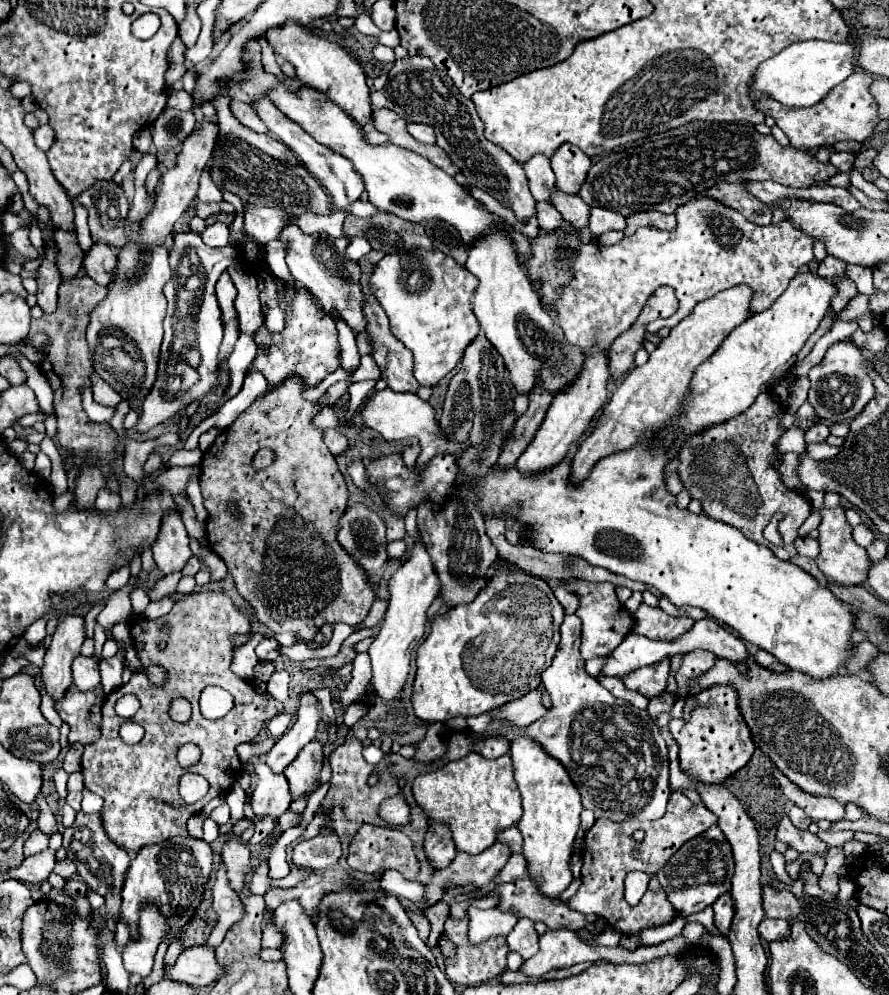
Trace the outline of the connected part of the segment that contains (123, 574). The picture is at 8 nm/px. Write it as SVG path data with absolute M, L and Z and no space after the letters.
M124 566L124 568L120 568L118 572L114 572L114 574L108 576L106 586L108 586L110 590L120 590L120 588L128 582L128 578L130 578L130 568Z

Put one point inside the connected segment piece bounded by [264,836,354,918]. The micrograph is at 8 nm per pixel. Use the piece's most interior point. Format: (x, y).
(319, 855)

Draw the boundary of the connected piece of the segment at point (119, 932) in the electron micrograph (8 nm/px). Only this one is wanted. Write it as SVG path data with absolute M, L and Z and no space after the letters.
M118 920L118 924L116 924L116 936L114 936L114 940L116 940L116 946L118 946L118 948L124 948L124 946L128 944L130 936L128 936L128 926L124 924L124 920Z

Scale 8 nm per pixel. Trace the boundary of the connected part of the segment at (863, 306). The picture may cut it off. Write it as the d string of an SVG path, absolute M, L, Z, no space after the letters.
M858 294L856 298L850 300L850 304L844 308L844 312L838 314L838 320L856 320L862 314L870 314L870 308L868 308L868 298Z

